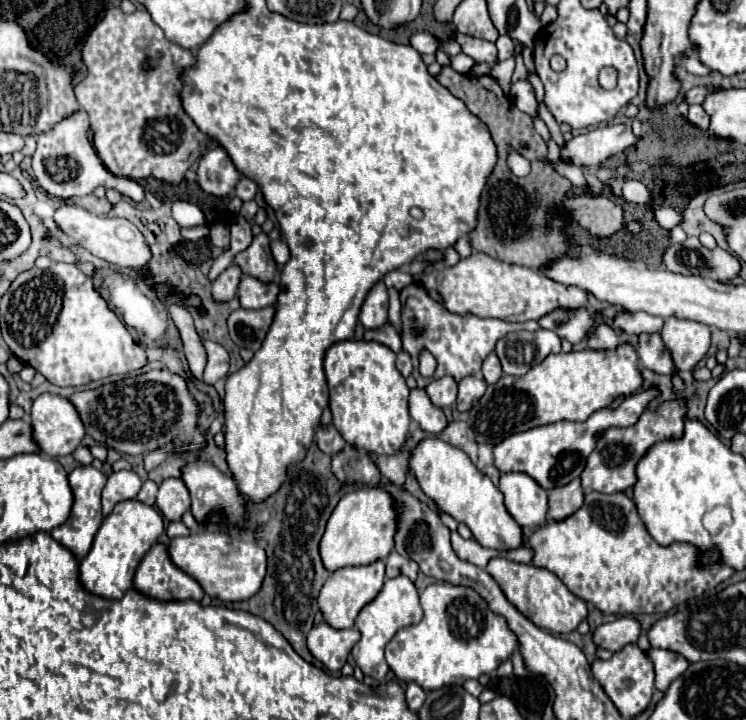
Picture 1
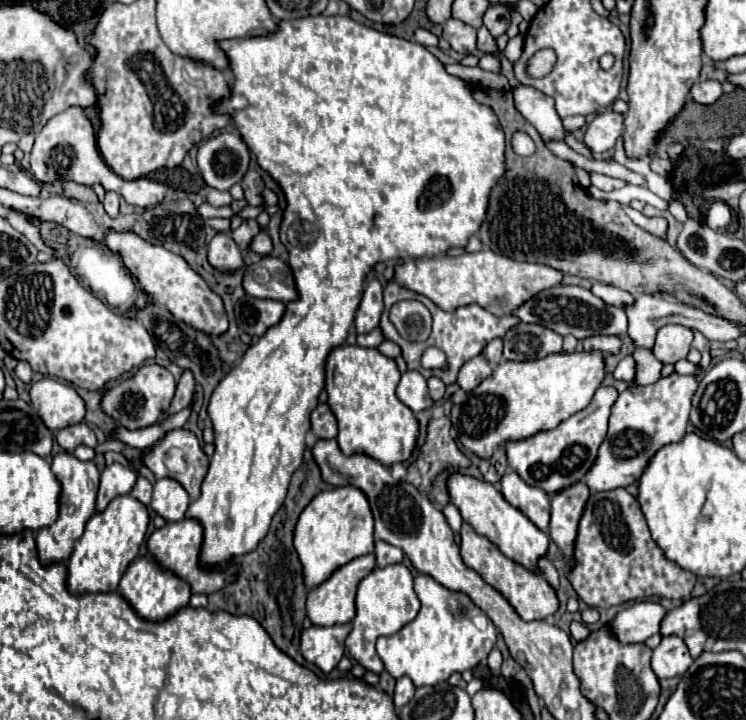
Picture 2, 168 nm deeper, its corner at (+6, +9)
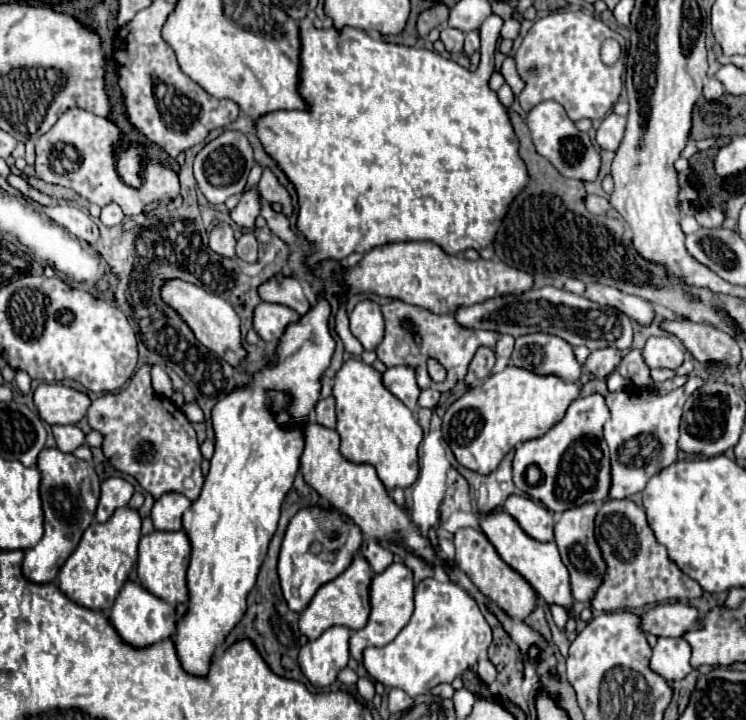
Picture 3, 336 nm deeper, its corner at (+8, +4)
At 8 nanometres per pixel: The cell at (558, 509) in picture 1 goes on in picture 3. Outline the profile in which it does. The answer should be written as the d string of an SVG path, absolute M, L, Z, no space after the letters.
M584 504L580 508L570 508L568 512L564 512L560 516L560 520L556 522L556 528L554 528L554 542L558 544L560 556L566 564L566 568L570 570L570 584L572 584L574 600L580 600L580 602L590 602L596 596L596 592L604 580L604 574L606 574L606 562L602 558L600 546L594 536L596 512L598 512L596 504Z

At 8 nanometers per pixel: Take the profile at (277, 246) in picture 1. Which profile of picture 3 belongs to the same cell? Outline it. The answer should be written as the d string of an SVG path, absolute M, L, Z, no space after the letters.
M246 232L240 236L240 240L236 242L236 256L242 258L244 262L254 262L258 258L258 242L254 234Z

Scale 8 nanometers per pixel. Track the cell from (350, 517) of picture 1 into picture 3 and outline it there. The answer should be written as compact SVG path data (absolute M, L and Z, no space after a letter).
M320 508L300 510L288 524L278 558L278 578L284 600L292 612L302 612L312 600L316 588L334 580L358 552L362 544L362 532L350 520L342 520L338 512L324 512Z

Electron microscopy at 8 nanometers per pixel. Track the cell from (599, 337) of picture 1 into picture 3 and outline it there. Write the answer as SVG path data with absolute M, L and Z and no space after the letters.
M600 348L600 350L594 350L594 352L588 356L586 368L588 368L590 374L594 374L596 378L606 378L606 376L610 376L612 372L616 372L620 360L622 360L620 350L616 350L616 348Z

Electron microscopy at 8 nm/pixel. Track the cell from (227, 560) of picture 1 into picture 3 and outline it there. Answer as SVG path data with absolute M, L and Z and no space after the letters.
M150 532L140 538L138 556L138 580L154 596L176 604L188 600L186 588L186 568L190 560L190 540L184 532Z

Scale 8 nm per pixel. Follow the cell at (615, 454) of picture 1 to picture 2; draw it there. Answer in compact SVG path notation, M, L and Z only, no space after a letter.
M672 373L656 381L654 385L632 385L624 393L620 393L618 401L612 407L608 435L598 449L594 465L584 477L586 485L592 491L610 491L636 483L654 451L684 437L696 387L696 377Z

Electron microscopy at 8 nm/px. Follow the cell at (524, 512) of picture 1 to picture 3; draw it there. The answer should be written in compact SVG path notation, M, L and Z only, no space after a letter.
M510 496L504 504L504 510L520 524L520 528L538 542L554 540L554 518L550 512L524 496Z

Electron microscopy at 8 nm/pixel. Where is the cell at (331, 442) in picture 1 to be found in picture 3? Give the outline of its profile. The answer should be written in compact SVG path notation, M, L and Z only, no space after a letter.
M332 396L320 398L314 406L314 420L322 426L334 428L336 426L336 400Z

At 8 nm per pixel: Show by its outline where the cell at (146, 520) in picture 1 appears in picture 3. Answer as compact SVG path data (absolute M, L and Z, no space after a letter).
M118 508L112 518L104 524L92 522L84 532L76 552L64 562L58 572L58 588L76 604L100 610L108 614L114 606L114 600L128 580L128 574L138 558L138 542L140 542L140 516L132 508Z

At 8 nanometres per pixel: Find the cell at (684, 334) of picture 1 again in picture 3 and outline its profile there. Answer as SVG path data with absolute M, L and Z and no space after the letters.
M652 336L648 338L642 356L650 368L676 370L684 362L684 346L670 336Z

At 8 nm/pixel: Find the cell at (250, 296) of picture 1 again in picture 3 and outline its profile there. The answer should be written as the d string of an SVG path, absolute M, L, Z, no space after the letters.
M276 274L266 284L262 284L258 292L260 292L262 300L284 304L284 306L296 310L300 316L304 316L310 310L310 302L308 302L300 282L292 276Z

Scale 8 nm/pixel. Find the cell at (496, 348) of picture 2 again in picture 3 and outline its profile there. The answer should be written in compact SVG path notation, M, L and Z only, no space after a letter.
M500 336L498 342L496 342L496 346L494 346L496 356L506 356L506 358L510 358L512 350L514 350L514 338L512 338L512 336Z

